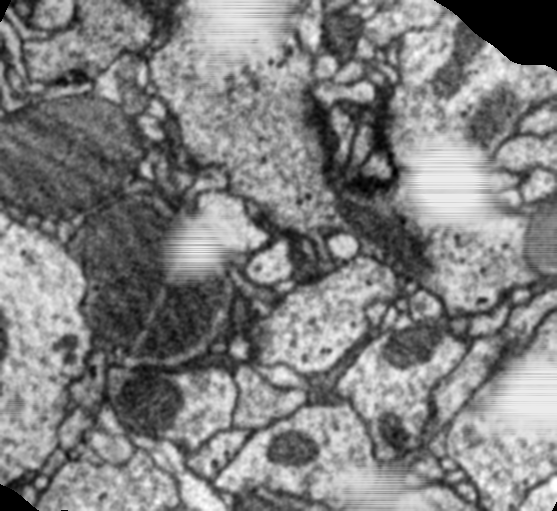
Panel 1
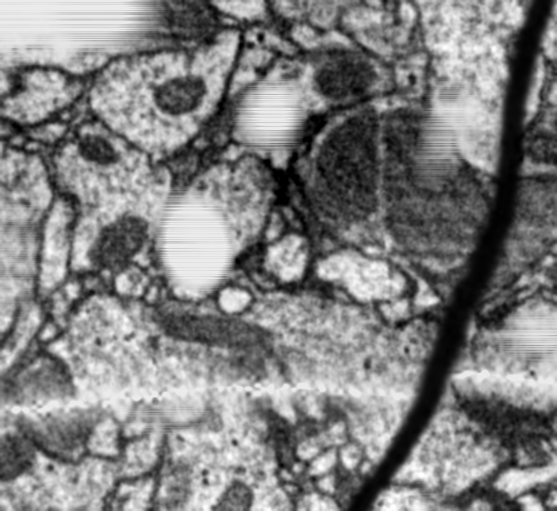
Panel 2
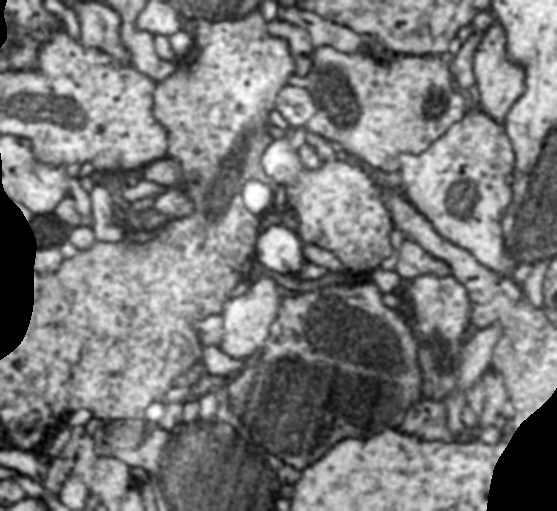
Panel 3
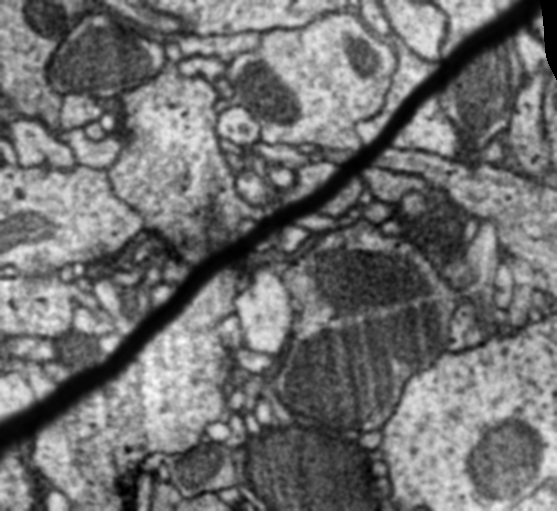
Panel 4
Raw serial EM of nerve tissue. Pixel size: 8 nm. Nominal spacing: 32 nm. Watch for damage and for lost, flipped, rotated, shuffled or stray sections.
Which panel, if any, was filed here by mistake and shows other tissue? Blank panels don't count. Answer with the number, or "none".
none

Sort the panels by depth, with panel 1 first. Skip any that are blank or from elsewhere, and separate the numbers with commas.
1, 2, 3, 4

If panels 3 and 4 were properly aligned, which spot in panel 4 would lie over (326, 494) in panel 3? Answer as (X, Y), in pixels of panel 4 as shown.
(416, 440)

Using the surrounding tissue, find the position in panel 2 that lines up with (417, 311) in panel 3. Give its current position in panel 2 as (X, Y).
(304, 113)

